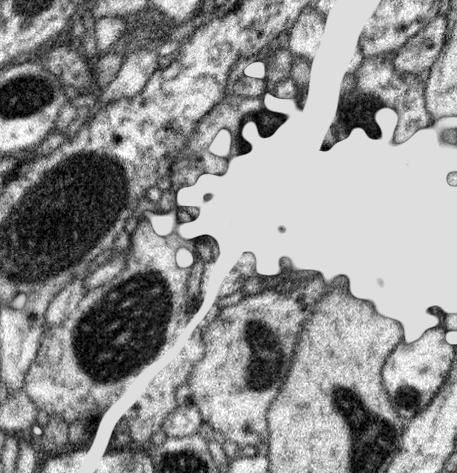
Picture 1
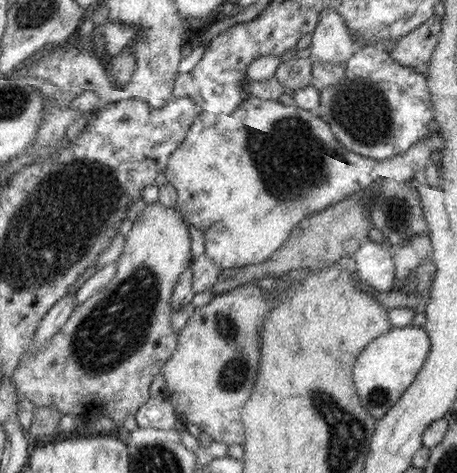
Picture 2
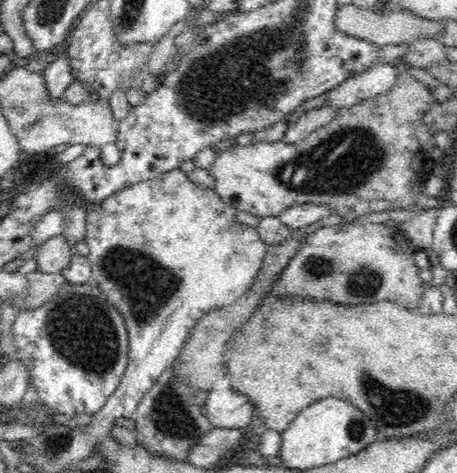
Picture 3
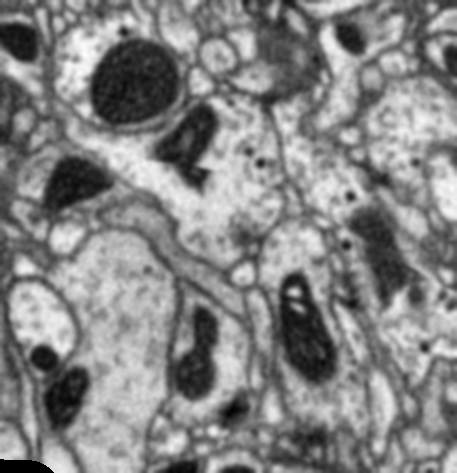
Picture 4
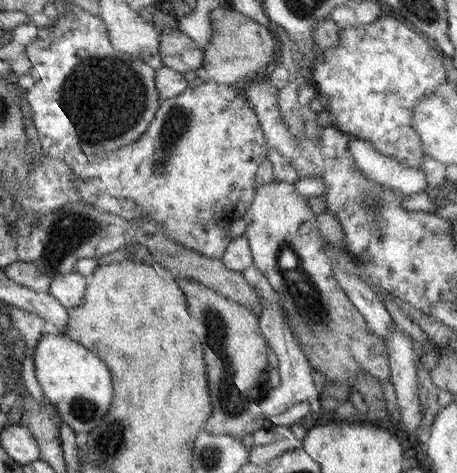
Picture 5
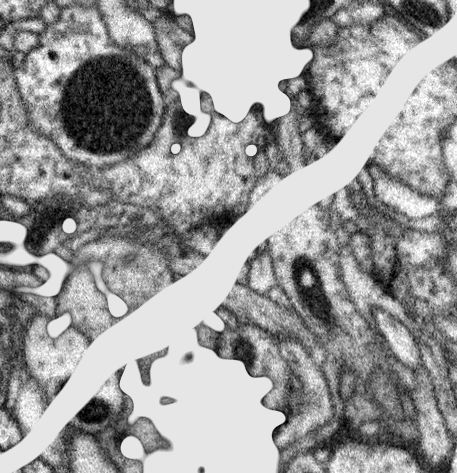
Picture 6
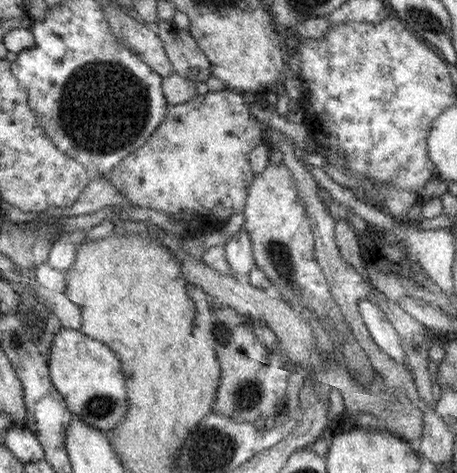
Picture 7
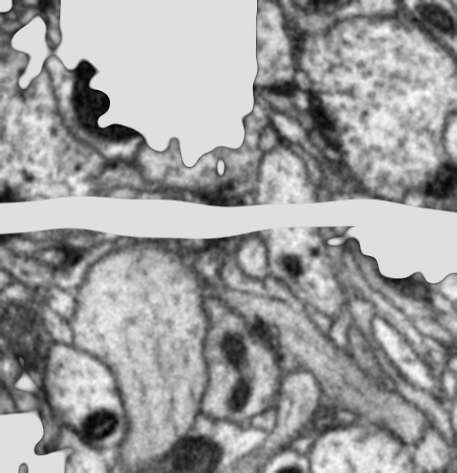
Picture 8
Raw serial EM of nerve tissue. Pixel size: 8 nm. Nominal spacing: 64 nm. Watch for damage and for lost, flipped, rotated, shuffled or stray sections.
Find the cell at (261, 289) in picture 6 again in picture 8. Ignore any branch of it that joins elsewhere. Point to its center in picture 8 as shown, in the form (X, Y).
(252, 257)

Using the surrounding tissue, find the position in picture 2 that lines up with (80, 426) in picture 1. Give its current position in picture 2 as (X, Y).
(69, 420)

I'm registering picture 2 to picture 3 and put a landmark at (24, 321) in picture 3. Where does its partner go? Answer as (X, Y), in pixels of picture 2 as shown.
(359, 53)

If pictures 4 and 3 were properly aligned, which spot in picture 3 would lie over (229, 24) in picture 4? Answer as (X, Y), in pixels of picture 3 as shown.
(18, 241)

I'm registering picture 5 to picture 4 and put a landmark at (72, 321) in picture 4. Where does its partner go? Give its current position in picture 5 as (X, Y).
(97, 366)

